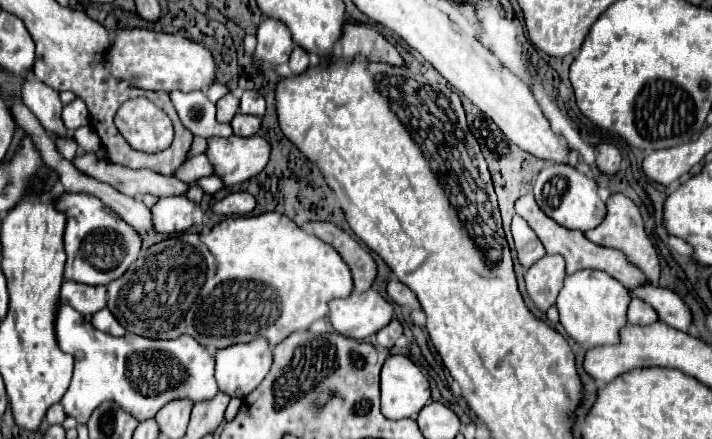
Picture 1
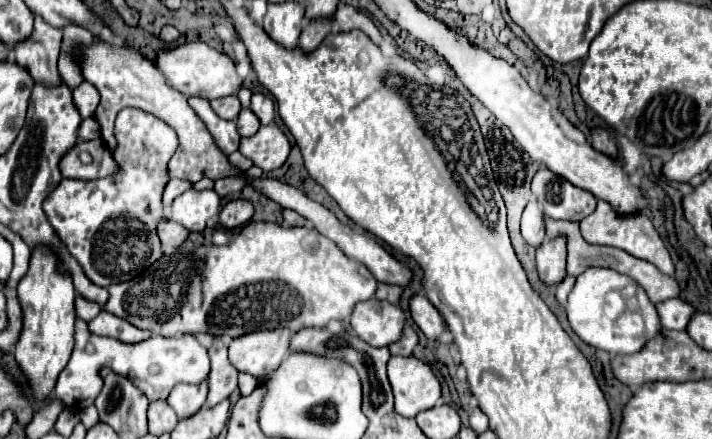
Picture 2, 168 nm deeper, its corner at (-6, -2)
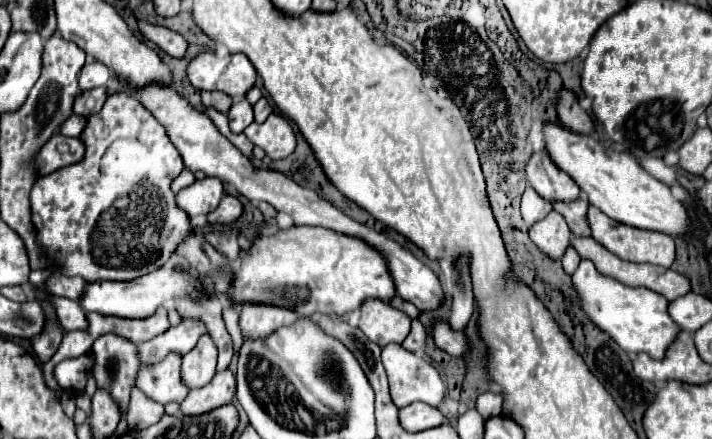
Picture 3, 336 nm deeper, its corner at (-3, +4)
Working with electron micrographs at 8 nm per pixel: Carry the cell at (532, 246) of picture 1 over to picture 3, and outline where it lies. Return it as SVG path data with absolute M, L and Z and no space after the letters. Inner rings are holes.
M527 186L527 190L523 192L523 200L521 200L521 216L525 224L533 226L537 220L543 220L551 210L553 210L553 204L543 200L531 186Z

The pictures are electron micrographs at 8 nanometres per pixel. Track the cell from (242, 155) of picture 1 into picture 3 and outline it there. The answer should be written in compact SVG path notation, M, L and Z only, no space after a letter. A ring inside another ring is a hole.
M271 114L263 124L253 122L245 128L245 136L259 148L265 150L265 156L271 160L287 158L295 150L295 132L287 118Z

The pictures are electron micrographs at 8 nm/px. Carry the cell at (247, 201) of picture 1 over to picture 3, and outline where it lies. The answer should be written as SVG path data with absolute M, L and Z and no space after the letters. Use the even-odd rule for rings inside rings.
M225 194L221 198L221 204L207 216L207 220L211 224L231 224L235 222L239 216L243 214L243 204L239 202L239 198Z

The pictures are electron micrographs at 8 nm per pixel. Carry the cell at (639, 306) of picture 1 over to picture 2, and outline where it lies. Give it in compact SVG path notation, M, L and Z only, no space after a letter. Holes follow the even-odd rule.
M680 298L660 302L660 304L656 304L656 308L658 308L658 314L660 314L662 326L668 328L668 330L686 330L688 322L696 314L696 308L690 302L680 300Z

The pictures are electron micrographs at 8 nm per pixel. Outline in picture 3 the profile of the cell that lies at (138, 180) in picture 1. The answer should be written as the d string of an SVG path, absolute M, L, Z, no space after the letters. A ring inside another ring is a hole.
M55 134L37 156L37 172L41 176L51 174L59 168L77 164L85 158L85 144L81 138L67 138L63 134Z

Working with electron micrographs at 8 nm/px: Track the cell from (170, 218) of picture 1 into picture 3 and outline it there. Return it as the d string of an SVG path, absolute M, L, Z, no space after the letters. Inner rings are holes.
M205 178L195 180L191 186L183 188L177 194L177 206L187 212L189 218L195 218L199 214L209 214L213 208L217 208L219 200L223 196L223 184L219 178Z

